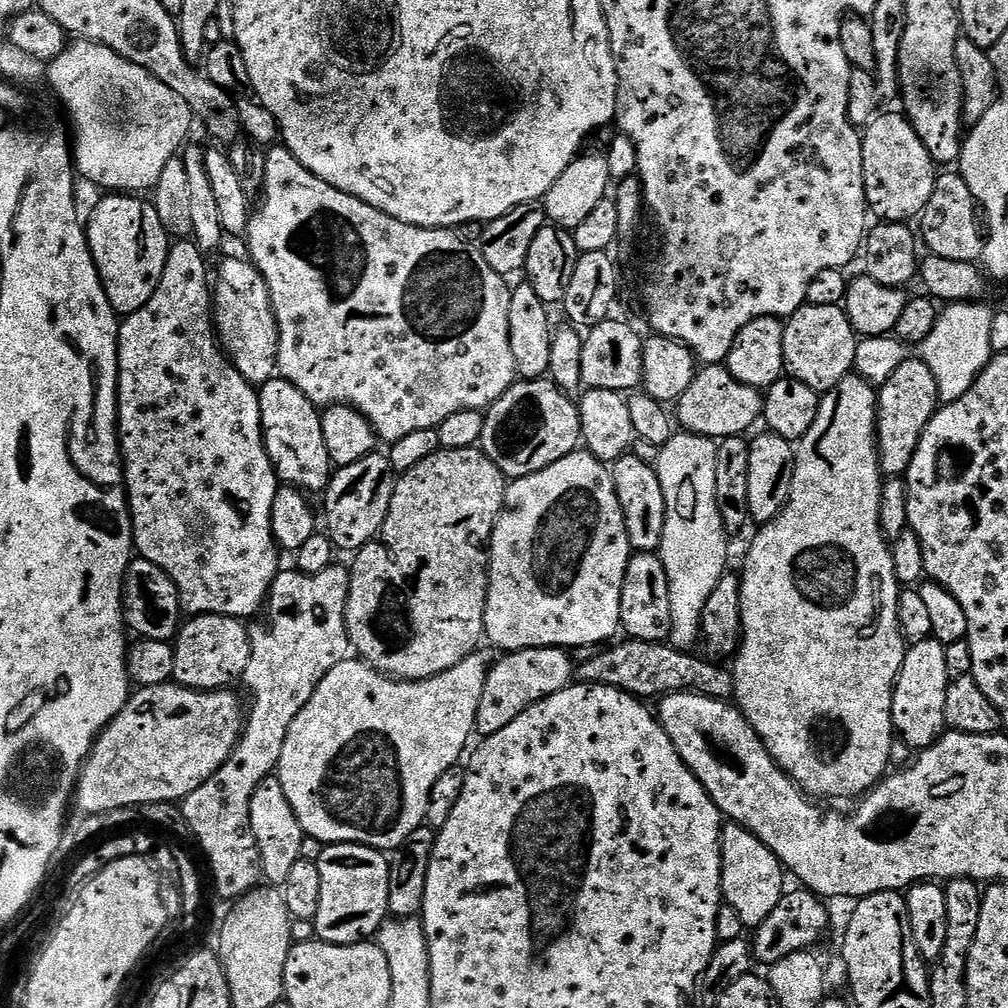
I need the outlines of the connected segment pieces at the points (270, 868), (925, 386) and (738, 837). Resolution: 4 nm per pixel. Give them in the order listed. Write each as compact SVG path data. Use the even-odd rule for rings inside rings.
M277 775L268 776L258 786L258 790L254 790L254 798L250 798L250 826L254 842L258 842L263 879L272 886L284 885L286 878L290 878L294 865L301 860L305 834L298 822L298 814L294 814L294 806L290 806L290 798L286 798L286 790L282 790L282 782Z
M905 358L890 374L886 383L879 385L878 388L878 451L880 453L880 467L883 475L903 477L908 471L914 450L930 422L930 418L938 410L941 403L940 390L936 385L936 378L930 366L919 358Z
M735 822L721 831L723 892L725 903L735 909L747 929L755 930L774 912L786 894L786 870L780 859L757 836Z

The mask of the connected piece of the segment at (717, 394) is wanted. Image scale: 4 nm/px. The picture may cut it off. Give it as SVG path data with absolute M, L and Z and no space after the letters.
M724 364L701 367L694 382L690 382L690 390L680 396L674 408L675 419L683 431L692 432L696 436L708 436L717 442L731 436L748 434L756 420L758 424L763 415L764 398L761 389L738 382L738 378L734 378L734 374L730 374Z

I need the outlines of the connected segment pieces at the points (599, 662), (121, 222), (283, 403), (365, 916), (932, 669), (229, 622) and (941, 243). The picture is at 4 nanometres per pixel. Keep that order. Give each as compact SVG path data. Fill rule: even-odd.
M624 638L624 641L622 641L621 644L615 644L616 643L613 643L611 646L608 646L613 646L613 648L605 647L603 650L600 650L605 650L605 652L600 652L597 654L597 656L590 657L589 660L581 666L581 668L579 665L579 667L577 667L574 672L575 679L586 684L601 684L602 686L614 686L615 688L621 688L623 692L628 692L631 694L631 696L637 698L649 698L648 696L653 696L653 698L659 698L668 695L668 693L670 692L694 692L699 690L703 692L706 696L713 696L714 698L718 698L719 700L728 700L729 697L731 697L733 693L735 693L736 677L731 671L729 671L729 669L727 672L727 670L724 669L723 666L720 664L711 664L710 661L703 660L703 658L700 656L692 656L696 654L693 654L691 651L673 648L671 643L668 642L661 642L659 644L655 644L654 642L646 642L645 640L633 640L631 638Z
M108 194L104 201L92 212L92 217L87 217L86 231L88 245L92 251L92 257L96 263L96 269L100 272L100 280L104 283L104 289L108 295L108 301L117 317L126 318L146 302L152 300L152 296L158 290L162 274L166 270L168 250L170 247L170 233L162 226L158 218L158 210L147 199L137 198L132 194Z
M273 378L259 385L258 395L260 397L260 417L264 427L264 445L270 462L276 469L277 477L285 485L301 489L305 493L323 493L333 476L334 465L322 438L321 409L312 404L310 398L306 398L306 394L302 394L302 390L298 390L298 386L294 386L289 380L283 378Z
M329 844L323 851L320 861L316 862L318 866L318 874L322 874L322 898L318 902L318 914L315 921L317 926L317 937L325 940L328 944L362 944L371 941L373 937L379 933L380 927L384 921L389 919L390 913L388 911L388 895L390 894L390 882L392 881L392 869L390 867L390 860L381 849L371 848L365 844Z
M935 638L915 641L905 651L904 665L896 679L896 689L892 699L892 726L899 739L905 740L913 750L923 750L935 744L946 731L946 694L950 683L947 674L947 647Z
M194 616L191 617L181 627L175 641L174 647L176 649L176 653L174 654L174 680L175 683L182 685L183 688L197 688L200 692L218 692L221 690L228 690L233 687L232 683L239 681L241 677L244 675L244 671L246 670L246 666L250 662L250 654L252 653L252 643L250 642L250 638L248 637L250 628L247 623L243 619L237 618L235 616Z
M948 170L945 172L948 172L945 176L944 173L937 175L934 194L930 194L930 202L926 202L918 220L920 223L918 232L922 237L923 247L925 249L928 247L927 251L938 258L950 258L954 262L976 264L983 257L986 239L985 233L982 231L982 220L978 215L976 199L970 186L966 186L959 171Z

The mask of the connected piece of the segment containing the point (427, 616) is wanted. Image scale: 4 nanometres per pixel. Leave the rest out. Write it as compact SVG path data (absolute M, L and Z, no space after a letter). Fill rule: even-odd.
M479 447L463 448L462 450L441 448L439 452L430 454L430 458L426 458L426 462L418 462L418 466L414 466L414 470L403 473L397 479L396 489L390 500L389 512L385 516L384 525L380 528L378 538L372 539L364 548L357 551L354 556L356 561L350 564L352 585L346 606L348 638L359 659L371 664L385 676L397 680L425 680L458 666L467 656L471 656L481 647L480 640L482 644L485 639L484 615L488 601L488 566L492 531L496 529L496 520L504 510L505 491L505 476Z

